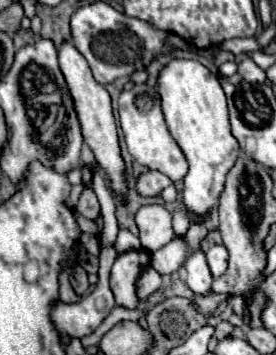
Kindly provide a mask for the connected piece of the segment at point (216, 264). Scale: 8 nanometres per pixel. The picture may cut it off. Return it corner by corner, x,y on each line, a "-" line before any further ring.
214,245
206,251
206,261
210,265
212,277
220,277
228,267
228,251
224,249
224,245

